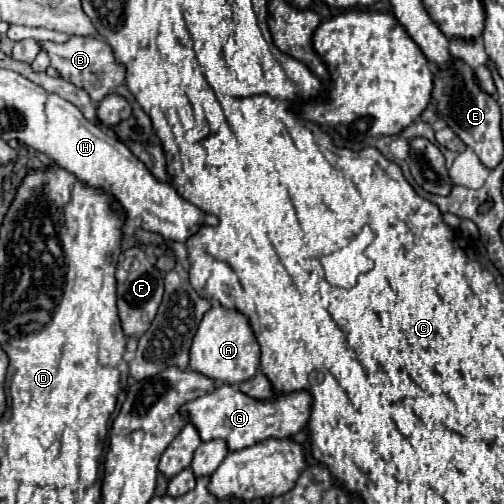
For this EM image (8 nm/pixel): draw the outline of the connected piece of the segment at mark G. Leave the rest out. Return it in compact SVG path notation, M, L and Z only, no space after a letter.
M217 385L215 391L205 393L189 403L185 403L179 413L187 417L187 423L191 423L201 441L213 441L223 439L229 447L229 451L251 447L265 439L289 439L291 435L299 433L309 419L311 409L311 395L307 391L295 391L289 395L281 395L275 401L257 401L247 395L243 395L239 389L231 385Z

